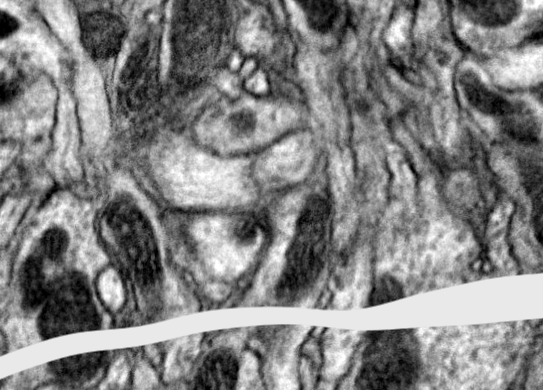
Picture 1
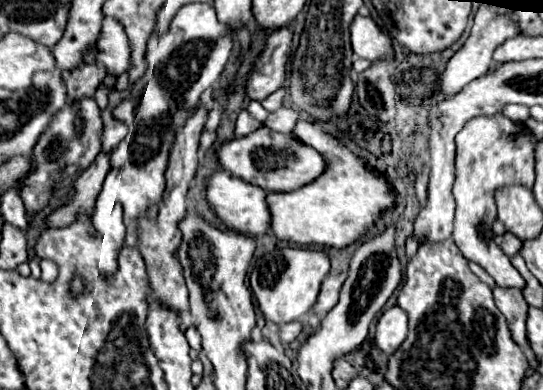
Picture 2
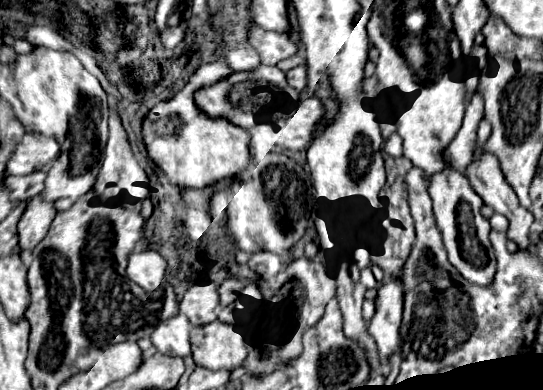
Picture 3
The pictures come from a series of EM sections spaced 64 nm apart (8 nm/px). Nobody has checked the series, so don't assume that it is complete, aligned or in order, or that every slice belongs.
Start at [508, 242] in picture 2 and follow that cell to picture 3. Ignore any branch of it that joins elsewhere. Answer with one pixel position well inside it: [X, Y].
[25, 188]

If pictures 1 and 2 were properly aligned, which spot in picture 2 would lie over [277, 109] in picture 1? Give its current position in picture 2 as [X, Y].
[226, 147]

